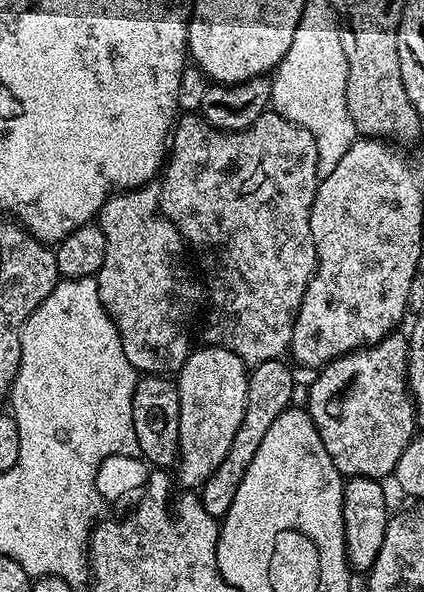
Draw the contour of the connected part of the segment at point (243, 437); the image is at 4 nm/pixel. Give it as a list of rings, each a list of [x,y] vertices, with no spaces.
[[[286,359],[270,360],[254,365],[247,377],[247,401],[245,402],[245,418],[241,418],[241,426],[233,438],[233,446],[229,446],[229,454],[225,454],[225,462],[209,474],[201,489],[201,499],[205,510],[216,518],[222,518],[233,502],[233,494],[237,494],[237,486],[241,486],[241,478],[245,478],[245,470],[249,462],[253,462],[253,454],[261,447],[261,438],[265,438],[269,426],[289,407],[290,394],[297,381],[297,376],[291,373],[292,365]]]

